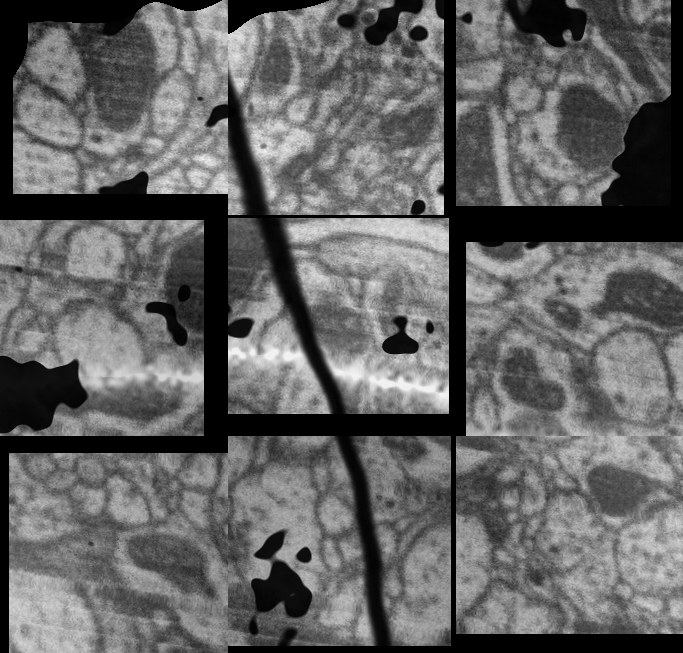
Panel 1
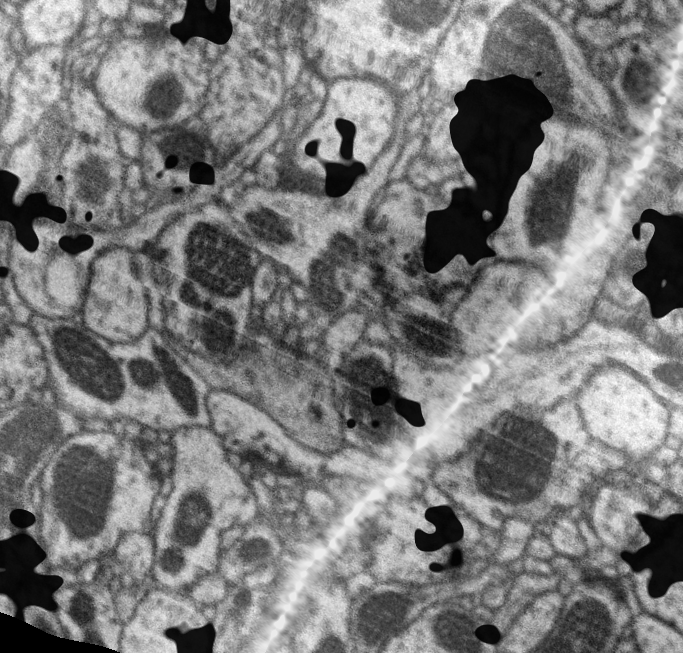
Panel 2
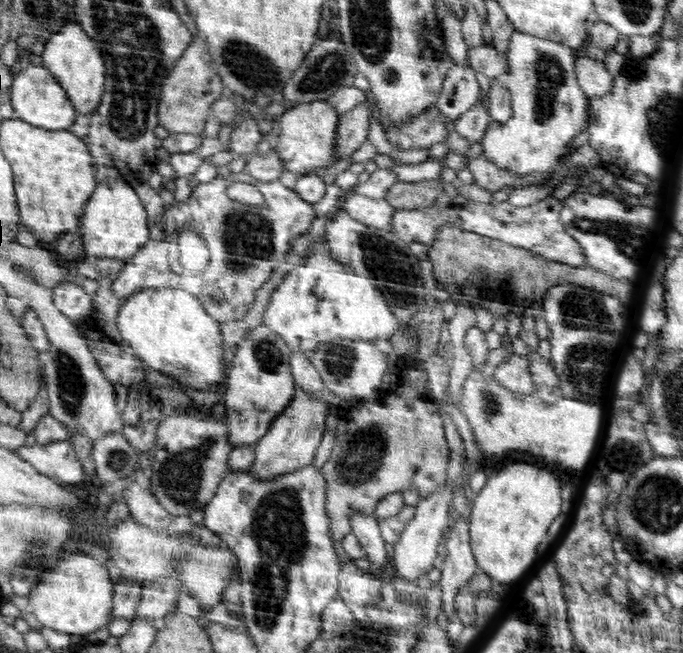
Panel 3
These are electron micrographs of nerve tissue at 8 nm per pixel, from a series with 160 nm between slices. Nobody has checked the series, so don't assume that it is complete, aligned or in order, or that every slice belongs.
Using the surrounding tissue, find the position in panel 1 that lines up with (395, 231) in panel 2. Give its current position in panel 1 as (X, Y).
(376, 482)

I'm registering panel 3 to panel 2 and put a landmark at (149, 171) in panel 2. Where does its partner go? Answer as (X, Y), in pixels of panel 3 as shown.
(647, 428)

